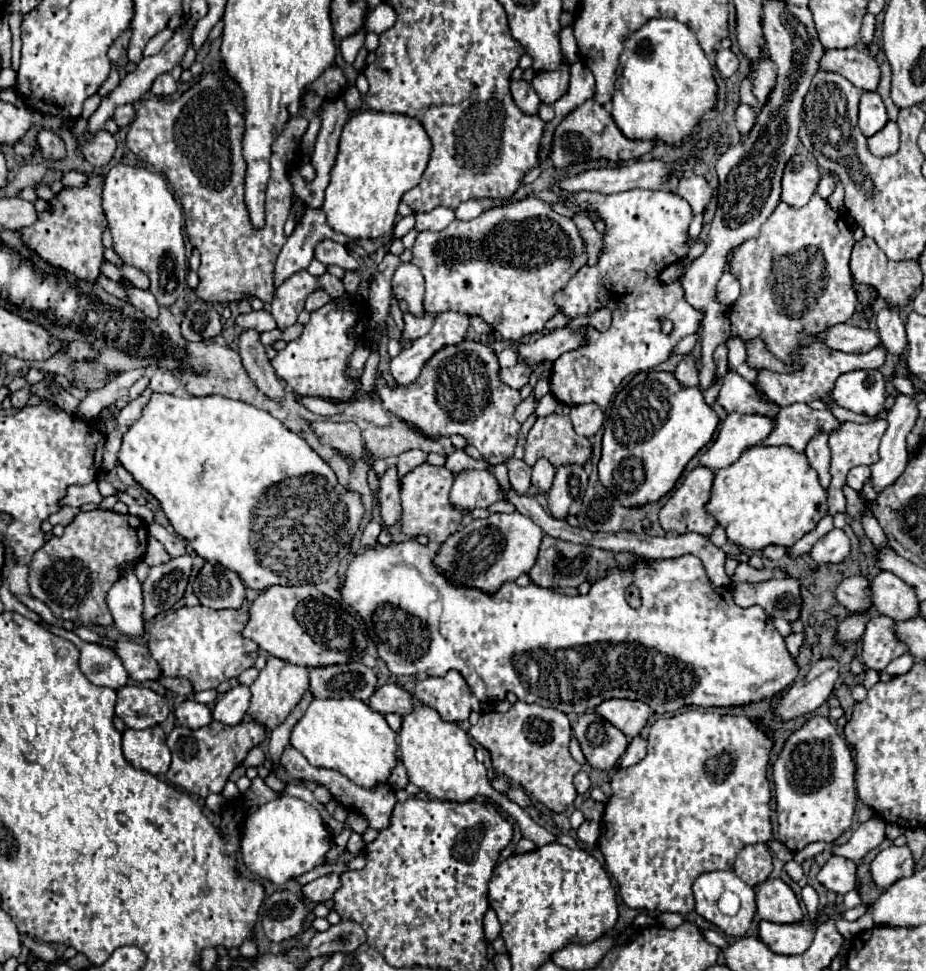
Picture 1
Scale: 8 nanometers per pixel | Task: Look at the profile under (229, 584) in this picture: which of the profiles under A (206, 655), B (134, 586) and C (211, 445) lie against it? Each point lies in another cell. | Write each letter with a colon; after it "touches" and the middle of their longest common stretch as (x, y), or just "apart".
A: touches (221, 608)
B: apart
C: touches (229, 569)

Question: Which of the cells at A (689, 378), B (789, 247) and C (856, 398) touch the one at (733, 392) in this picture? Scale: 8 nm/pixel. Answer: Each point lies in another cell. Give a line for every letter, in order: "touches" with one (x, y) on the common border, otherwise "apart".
A: apart
B: touches (767, 396)
C: apart

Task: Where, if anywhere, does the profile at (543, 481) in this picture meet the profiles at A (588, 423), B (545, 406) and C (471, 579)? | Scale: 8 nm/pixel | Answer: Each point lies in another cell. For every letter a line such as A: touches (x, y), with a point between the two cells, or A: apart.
A: apart
B: apart
C: apart

